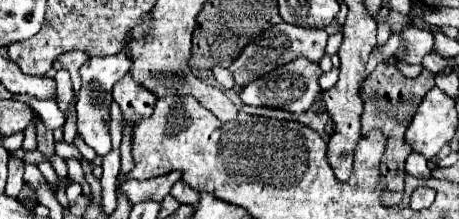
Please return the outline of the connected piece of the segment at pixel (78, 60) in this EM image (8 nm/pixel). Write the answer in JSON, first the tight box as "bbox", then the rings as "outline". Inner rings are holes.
{"bbox":[54,52,90,90],"outline":[[[70,52],[70,54],[62,54],[56,62],[54,62],[54,68],[56,70],[60,70],[60,68],[64,68],[64,70],[68,70],[70,72],[70,78],[72,78],[72,86],[74,86],[74,90],[80,90],[80,86],[82,86],[82,80],[80,80],[80,66],[88,60],[90,56],[86,54],[86,52]]]}

